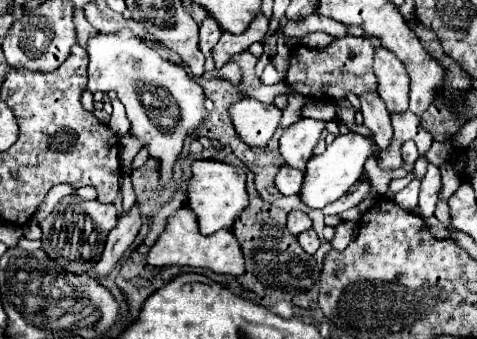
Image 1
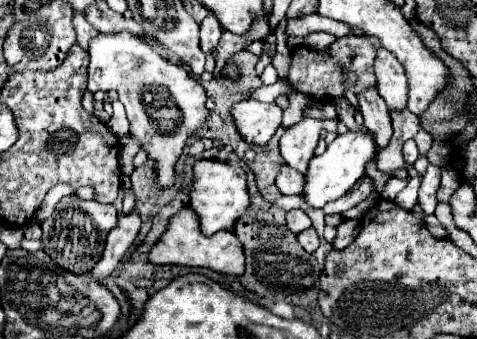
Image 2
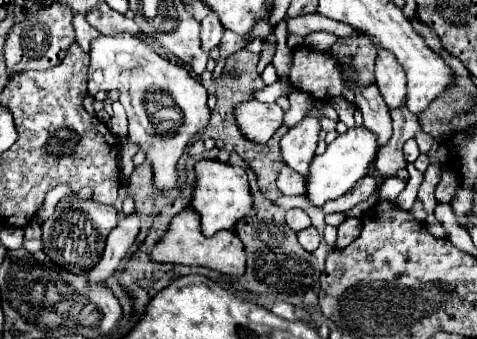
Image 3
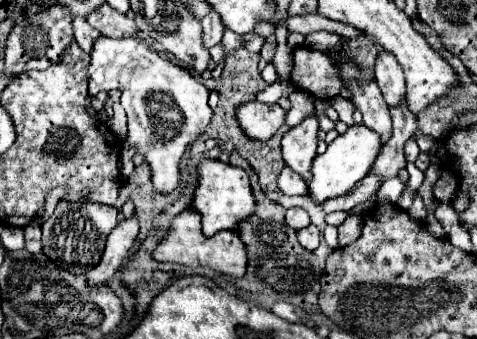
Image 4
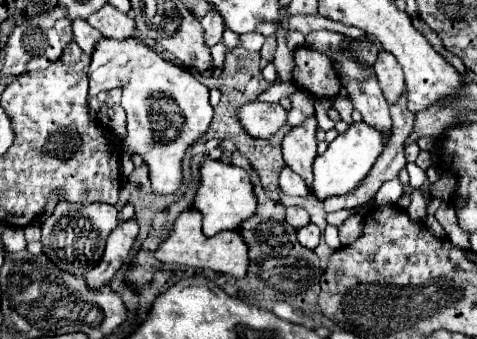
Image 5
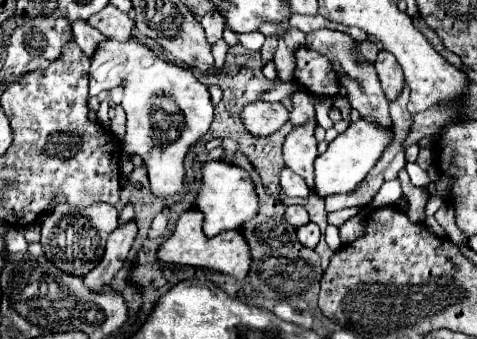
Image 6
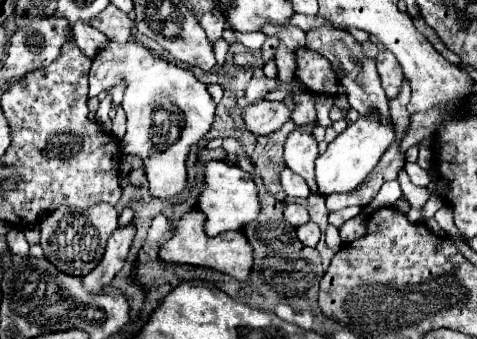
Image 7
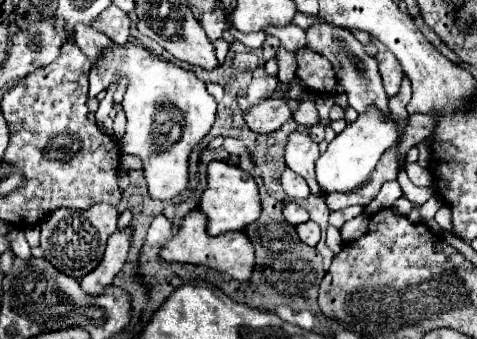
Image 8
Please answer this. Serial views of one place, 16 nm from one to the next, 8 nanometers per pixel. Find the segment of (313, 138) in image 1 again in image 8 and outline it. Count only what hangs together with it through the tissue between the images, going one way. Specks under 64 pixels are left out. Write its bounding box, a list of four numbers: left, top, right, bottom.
[284,126,322,196]

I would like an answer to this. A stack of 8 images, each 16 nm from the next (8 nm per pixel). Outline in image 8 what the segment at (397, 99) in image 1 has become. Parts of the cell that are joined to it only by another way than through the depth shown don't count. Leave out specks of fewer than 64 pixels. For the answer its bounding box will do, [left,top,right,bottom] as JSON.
[376,50,404,98]

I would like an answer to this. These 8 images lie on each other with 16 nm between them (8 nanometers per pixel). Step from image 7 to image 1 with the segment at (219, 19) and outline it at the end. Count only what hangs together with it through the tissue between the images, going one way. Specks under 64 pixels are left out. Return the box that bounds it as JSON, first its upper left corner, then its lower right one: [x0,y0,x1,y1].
[198,16,222,71]

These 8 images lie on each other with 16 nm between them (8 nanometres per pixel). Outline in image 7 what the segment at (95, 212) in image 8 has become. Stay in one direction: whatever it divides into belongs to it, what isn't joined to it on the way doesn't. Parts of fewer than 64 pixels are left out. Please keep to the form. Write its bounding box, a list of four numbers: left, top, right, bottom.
[42,203,118,276]

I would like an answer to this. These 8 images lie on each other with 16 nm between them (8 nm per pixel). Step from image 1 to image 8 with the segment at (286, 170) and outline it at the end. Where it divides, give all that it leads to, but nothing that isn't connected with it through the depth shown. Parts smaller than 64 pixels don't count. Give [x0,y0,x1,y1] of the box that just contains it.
[280,168,310,198]

